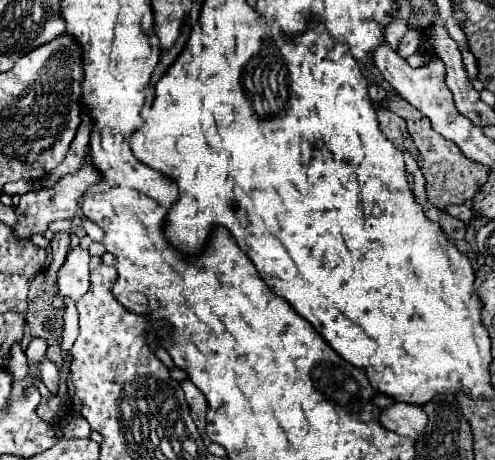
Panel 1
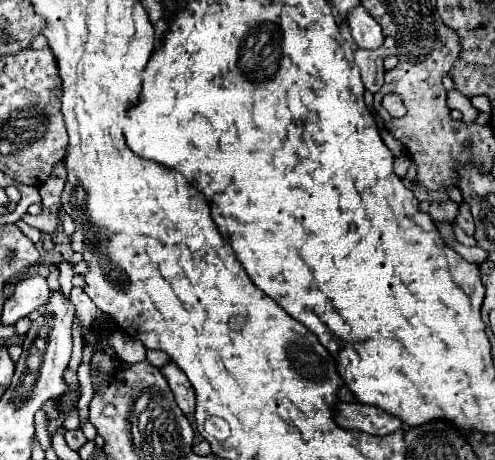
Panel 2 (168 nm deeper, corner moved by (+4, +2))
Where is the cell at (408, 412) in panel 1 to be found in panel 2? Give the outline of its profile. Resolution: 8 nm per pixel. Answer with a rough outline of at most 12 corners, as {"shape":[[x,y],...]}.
{"shape":[[338,402],[334,420],[346,430],[386,436],[402,422],[384,410]]}

